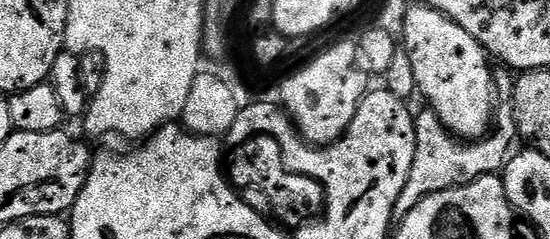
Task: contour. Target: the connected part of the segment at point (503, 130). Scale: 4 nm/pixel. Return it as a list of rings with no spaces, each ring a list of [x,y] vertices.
[[[508,70],[497,71],[494,83],[497,97],[504,103],[495,109],[494,127],[487,136],[483,136],[480,140],[467,141],[452,135],[436,116],[436,113],[431,110],[415,113],[414,166],[410,166],[410,178],[406,178],[406,186],[402,186],[402,194],[392,211],[393,217],[397,221],[404,220],[406,214],[410,214],[410,210],[414,210],[414,206],[418,206],[418,202],[422,202],[422,198],[426,198],[430,194],[438,194],[442,190],[466,186],[483,176],[495,176],[503,173],[504,165],[508,163],[510,153],[513,151],[512,143],[517,143],[518,140],[512,105],[508,103],[512,99],[513,73]]]

